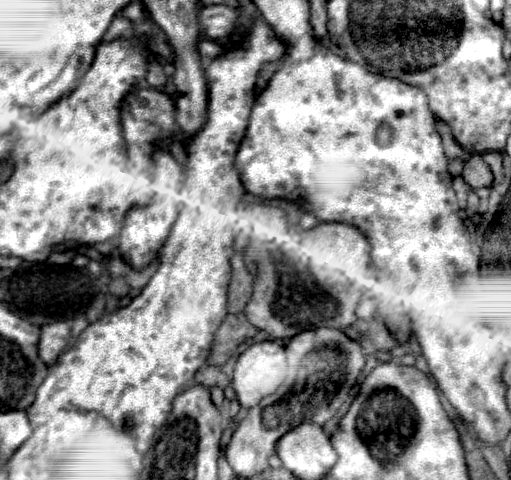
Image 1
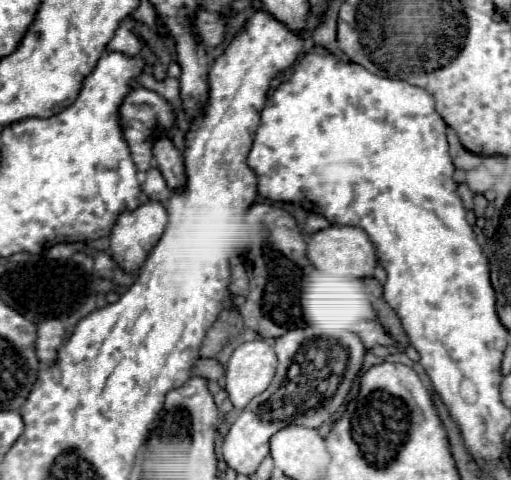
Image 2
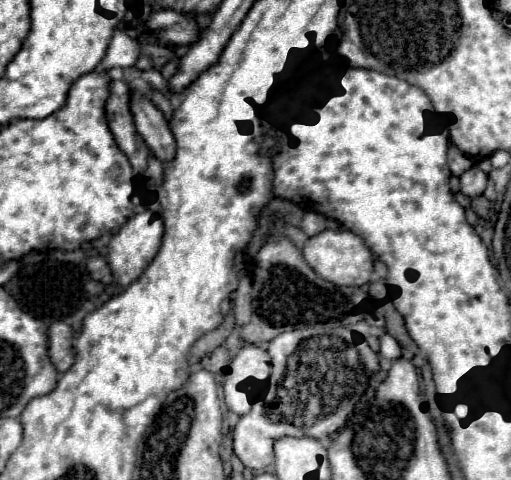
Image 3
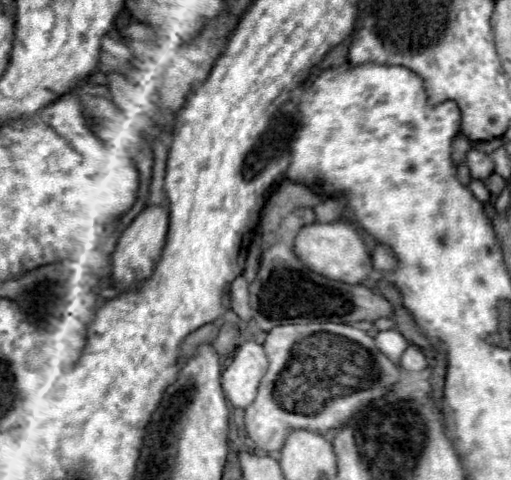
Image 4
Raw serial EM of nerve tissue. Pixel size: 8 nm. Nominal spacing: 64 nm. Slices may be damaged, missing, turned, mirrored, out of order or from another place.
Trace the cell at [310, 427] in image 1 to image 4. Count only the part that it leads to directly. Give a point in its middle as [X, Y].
[307, 460]

